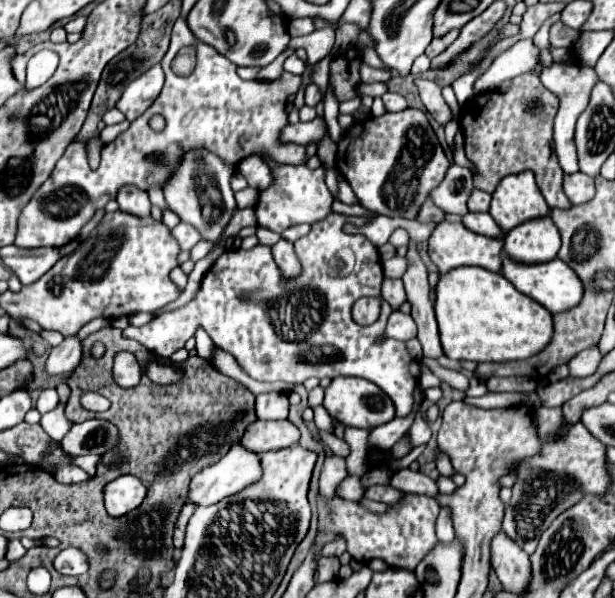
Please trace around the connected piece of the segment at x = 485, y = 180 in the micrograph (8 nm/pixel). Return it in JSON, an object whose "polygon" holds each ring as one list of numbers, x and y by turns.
{"polygon":[[536,73,518,75,506,91,486,91,464,103,460,129,464,133,466,155,476,165,474,187,492,193,506,175,530,169,536,175,538,189,548,207,568,209,570,201,562,191,564,171,558,165,556,153,552,153,552,123,556,111,556,95,540,83]]}

